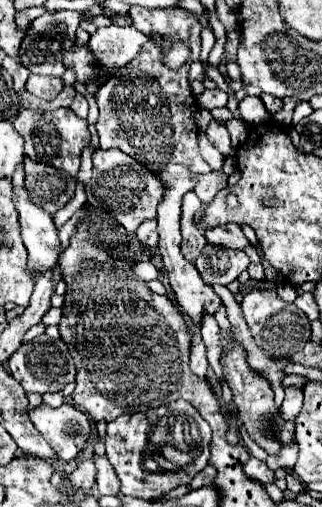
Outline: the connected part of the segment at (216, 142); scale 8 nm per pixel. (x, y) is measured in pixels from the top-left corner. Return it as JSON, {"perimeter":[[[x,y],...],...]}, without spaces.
{"perimeter":[[[210,121],[206,135],[208,135],[208,141],[210,141],[224,157],[234,157],[234,155],[236,155],[236,149],[234,149],[232,143],[230,143],[230,135],[228,135],[228,131],[226,131],[226,127],[224,127],[222,123]]]}

